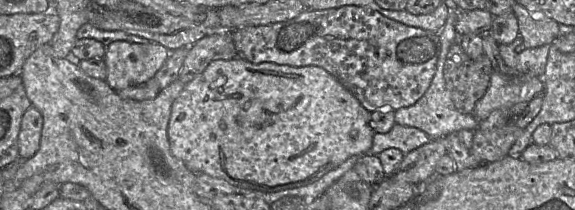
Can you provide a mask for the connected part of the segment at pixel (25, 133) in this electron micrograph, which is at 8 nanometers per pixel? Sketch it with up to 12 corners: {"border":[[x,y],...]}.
{"border":[[32,105],[22,117],[18,159],[40,146],[43,117]]}

